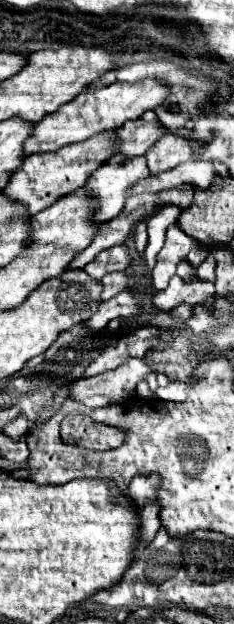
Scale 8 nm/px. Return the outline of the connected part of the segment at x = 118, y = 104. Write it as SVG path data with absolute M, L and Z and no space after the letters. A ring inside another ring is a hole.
M144 78L140 82L114 82L104 88L80 92L72 102L66 102L64 106L60 106L56 114L48 114L48 118L42 118L36 124L32 136L24 144L24 150L26 154L58 150L62 146L82 142L98 132L118 130L124 122L136 120L146 110L154 110L160 104L164 104L168 96L170 96L170 86L160 82L158 78L148 78L148 80Z

